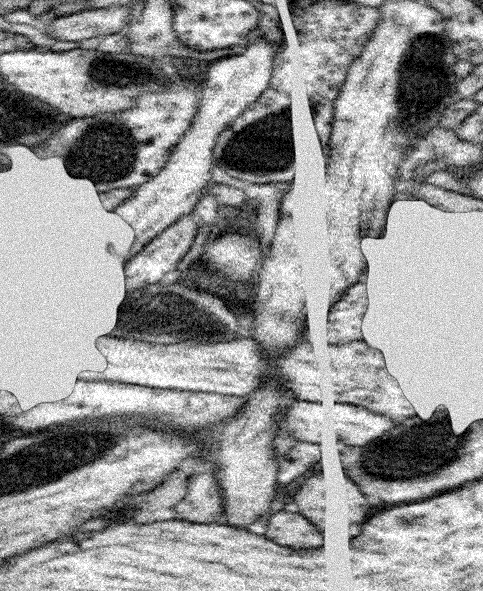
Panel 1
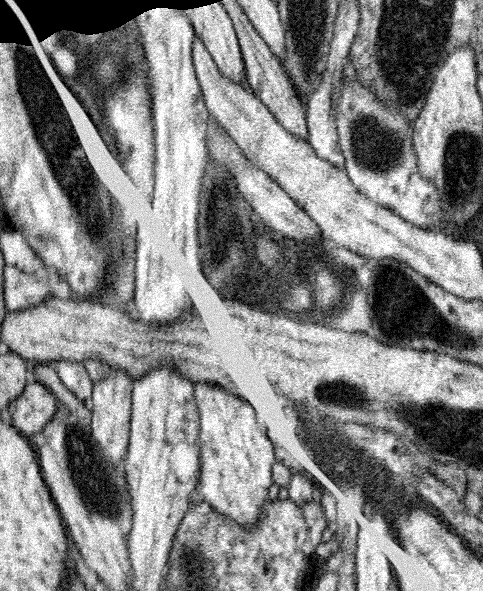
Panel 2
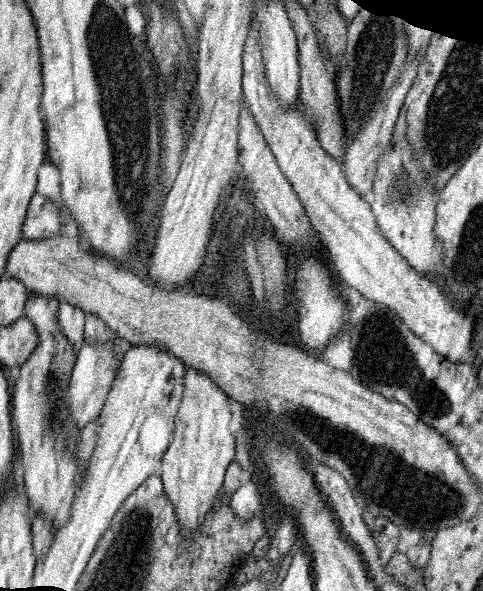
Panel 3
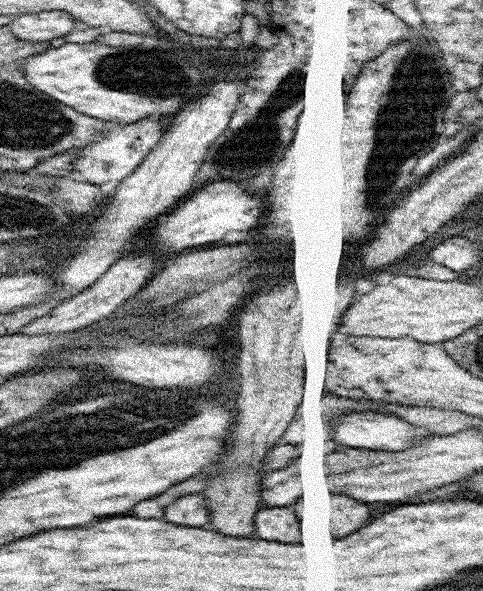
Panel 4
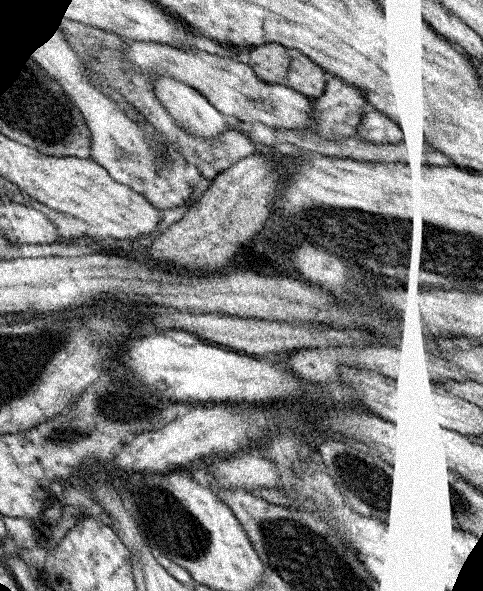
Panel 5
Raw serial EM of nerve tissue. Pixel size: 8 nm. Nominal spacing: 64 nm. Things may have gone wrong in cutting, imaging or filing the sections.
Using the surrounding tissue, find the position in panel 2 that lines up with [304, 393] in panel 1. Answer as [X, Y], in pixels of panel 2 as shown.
[141, 379]

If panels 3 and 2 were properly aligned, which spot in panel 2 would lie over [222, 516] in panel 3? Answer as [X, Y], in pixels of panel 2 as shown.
[282, 514]

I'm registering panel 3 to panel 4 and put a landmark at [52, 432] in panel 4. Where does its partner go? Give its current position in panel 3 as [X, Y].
[139, 100]

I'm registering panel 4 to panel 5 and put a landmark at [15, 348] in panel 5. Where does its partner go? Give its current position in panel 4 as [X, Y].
[405, 144]

